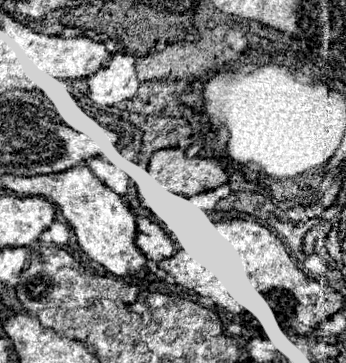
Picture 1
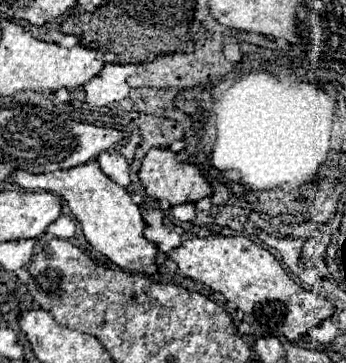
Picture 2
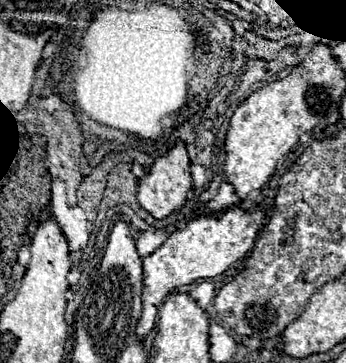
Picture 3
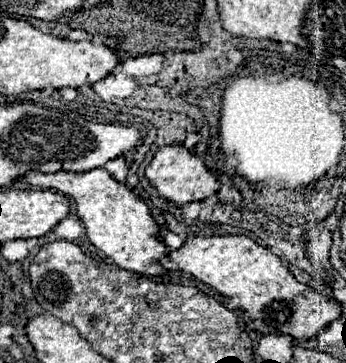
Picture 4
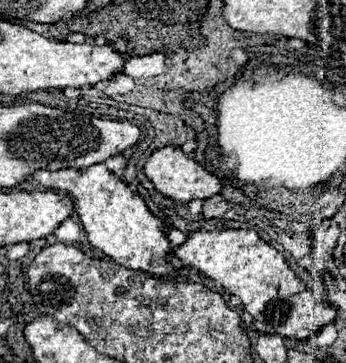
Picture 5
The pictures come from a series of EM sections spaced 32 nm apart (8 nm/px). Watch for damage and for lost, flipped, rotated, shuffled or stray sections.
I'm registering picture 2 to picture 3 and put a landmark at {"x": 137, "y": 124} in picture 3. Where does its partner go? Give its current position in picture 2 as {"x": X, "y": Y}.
{"x": 226, "y": 140}

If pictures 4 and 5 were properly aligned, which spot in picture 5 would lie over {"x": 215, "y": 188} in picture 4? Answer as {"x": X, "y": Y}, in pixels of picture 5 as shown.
{"x": 216, "y": 190}

